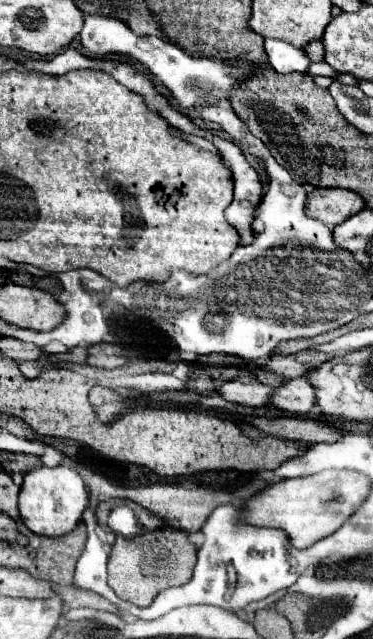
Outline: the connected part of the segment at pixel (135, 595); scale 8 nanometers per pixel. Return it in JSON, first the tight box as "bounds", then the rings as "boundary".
{"bounds":[109,526,197,606],"boundary":[[[167,526],[159,530],[145,530],[133,538],[117,534],[109,554],[109,586],[119,598],[137,606],[149,606],[161,590],[189,582],[195,560],[197,546],[189,540],[189,534],[177,528]]]}

